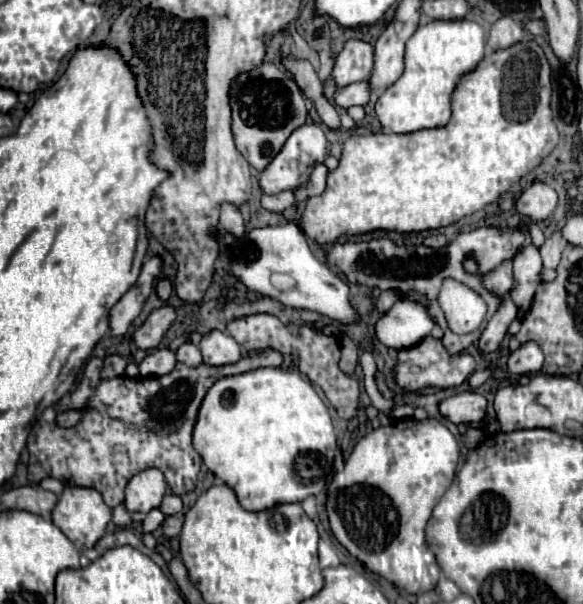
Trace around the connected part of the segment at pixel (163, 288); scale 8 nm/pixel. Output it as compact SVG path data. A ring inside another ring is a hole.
M167 277L159 278L156 283L156 293L160 299L166 301L172 293L172 284Z

